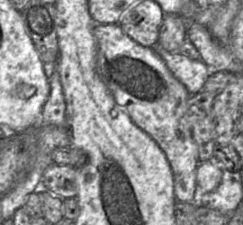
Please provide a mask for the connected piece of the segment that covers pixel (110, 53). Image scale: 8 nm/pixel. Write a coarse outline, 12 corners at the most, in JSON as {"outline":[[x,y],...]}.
{"outline":[[95,24],[96,72],[193,203],[190,93],[151,47]]}

